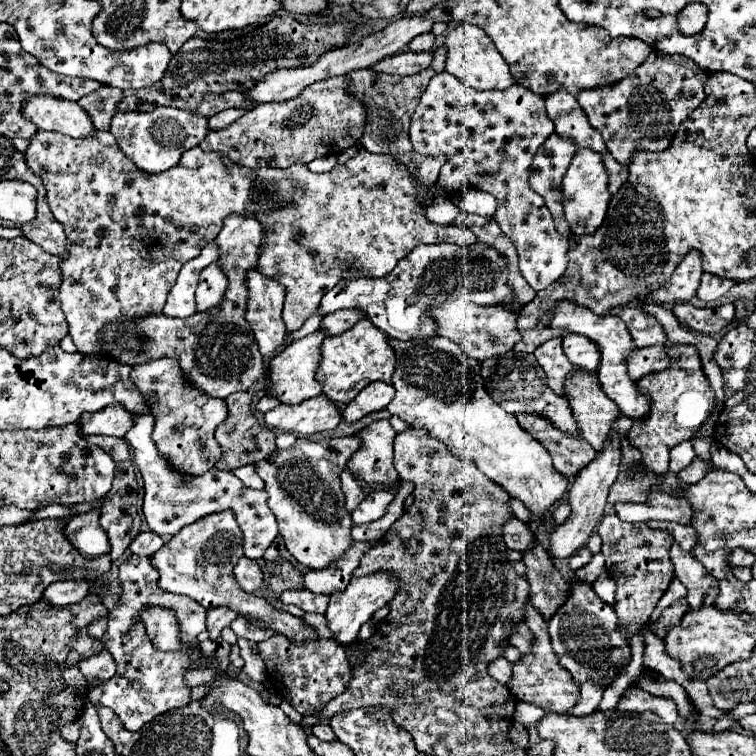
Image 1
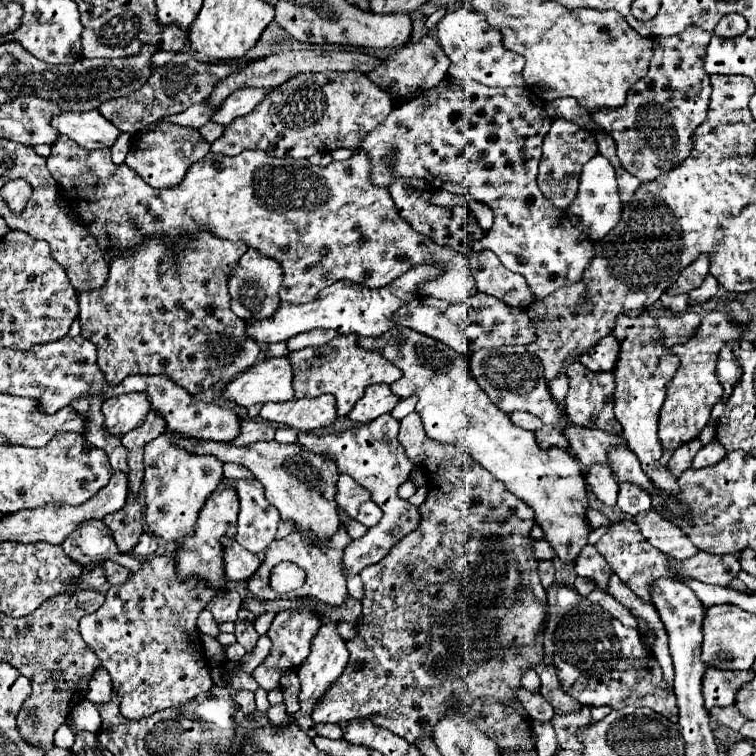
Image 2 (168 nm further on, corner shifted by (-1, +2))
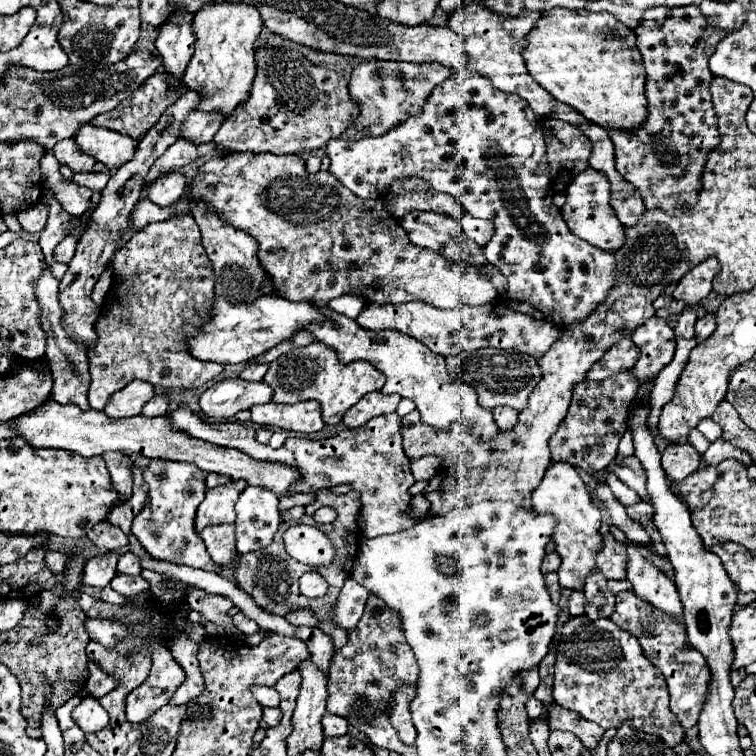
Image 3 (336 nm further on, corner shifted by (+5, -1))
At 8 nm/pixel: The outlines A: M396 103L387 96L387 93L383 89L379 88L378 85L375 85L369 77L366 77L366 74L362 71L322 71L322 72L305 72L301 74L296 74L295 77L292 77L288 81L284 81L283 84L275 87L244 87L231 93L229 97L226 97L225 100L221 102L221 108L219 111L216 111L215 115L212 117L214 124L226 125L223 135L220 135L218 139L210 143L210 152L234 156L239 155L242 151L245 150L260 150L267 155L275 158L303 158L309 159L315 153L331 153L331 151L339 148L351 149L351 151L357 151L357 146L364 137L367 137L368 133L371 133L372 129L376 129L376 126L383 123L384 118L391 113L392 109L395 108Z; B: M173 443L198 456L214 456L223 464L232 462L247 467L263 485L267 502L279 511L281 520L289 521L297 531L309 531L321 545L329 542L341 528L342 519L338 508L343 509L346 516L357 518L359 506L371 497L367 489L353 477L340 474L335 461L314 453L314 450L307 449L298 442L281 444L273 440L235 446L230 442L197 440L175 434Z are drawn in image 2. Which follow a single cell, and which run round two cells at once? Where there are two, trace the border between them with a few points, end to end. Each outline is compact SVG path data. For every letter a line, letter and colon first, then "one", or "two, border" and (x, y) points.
A: two, border (274, 87), (249, 113), (237, 116), (226, 125)
B: two, border (339, 473), (335, 482), (334, 494), (334, 501), (338, 507)

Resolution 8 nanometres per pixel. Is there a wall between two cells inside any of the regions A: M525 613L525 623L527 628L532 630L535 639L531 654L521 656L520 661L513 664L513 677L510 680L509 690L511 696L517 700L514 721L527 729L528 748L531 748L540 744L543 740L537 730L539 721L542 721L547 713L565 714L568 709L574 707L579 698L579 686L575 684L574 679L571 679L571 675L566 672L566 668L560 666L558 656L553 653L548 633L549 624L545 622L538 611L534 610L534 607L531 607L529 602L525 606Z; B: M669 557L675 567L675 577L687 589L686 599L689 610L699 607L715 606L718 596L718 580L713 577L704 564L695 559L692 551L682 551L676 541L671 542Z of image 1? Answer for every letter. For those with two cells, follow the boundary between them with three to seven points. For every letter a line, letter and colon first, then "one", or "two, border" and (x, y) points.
A: two, border (517, 700), (536, 704), (546, 714)
B: one

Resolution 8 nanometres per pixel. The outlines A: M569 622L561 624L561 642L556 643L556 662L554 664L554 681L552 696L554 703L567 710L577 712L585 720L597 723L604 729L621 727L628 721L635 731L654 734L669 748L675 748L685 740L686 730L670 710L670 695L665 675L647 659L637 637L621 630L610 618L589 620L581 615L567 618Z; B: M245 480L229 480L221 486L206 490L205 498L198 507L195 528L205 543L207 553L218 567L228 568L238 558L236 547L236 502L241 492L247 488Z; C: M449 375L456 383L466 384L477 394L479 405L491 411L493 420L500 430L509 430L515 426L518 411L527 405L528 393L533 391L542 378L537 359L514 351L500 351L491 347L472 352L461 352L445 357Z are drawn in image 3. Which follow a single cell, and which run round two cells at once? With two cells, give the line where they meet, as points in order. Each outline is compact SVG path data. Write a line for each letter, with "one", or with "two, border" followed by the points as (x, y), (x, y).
A: one
B: two, border (235, 523), (215, 523), (203, 527), (198, 532)
C: two, border (489, 410), (500, 405), (509, 405), (518, 410)

